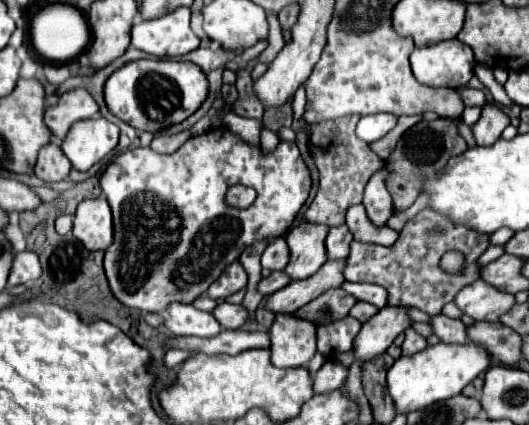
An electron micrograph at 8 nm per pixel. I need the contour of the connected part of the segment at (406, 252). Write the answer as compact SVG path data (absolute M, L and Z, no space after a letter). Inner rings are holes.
M424 208L420 214L416 214L414 220L408 220L404 224L398 240L388 248L354 240L350 246L344 276L352 282L372 282L384 286L390 294L388 304L412 304L414 308L420 308L430 316L436 316L442 314L444 304L452 302L464 286L480 278L482 268L478 266L478 258L490 246L488 238L488 234L470 230L468 226L460 226L444 214ZM448 250L458 250L466 256L466 268L458 276L446 274L438 266L440 256Z

